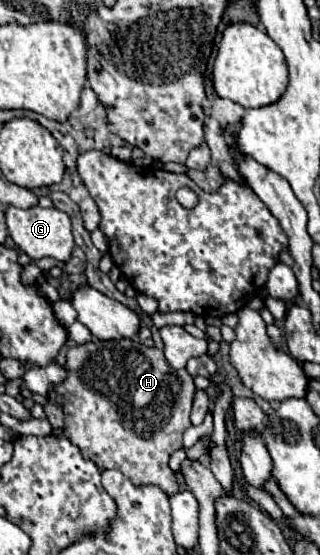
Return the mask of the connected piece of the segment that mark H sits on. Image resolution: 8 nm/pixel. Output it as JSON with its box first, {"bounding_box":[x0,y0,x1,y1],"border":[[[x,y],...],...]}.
{"bounding_box":[48,339,196,497],"border":[[[92,339],[84,345],[74,345],[66,353],[64,369],[66,379],[48,391],[48,401],[58,403],[64,411],[64,433],[60,435],[70,439],[98,469],[118,469],[136,487],[156,485],[166,491],[168,497],[176,495],[178,479],[168,467],[168,459],[182,447],[182,433],[192,425],[190,409],[196,385],[190,373],[186,369],[172,369],[160,349],[146,347],[132,339]]]}

